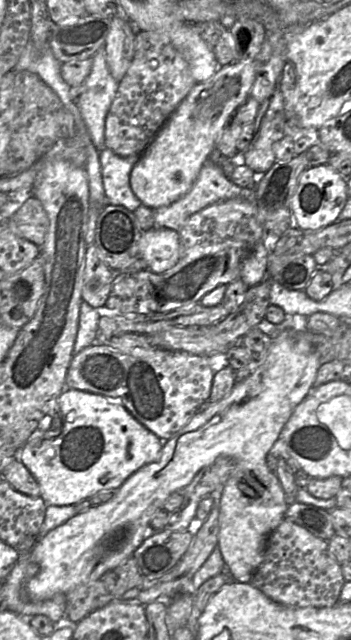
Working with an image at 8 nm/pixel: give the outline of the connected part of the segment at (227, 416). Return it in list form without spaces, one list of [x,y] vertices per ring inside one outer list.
[[[299,314],[290,316],[291,327],[284,328],[276,337],[272,337],[265,361],[246,379],[237,382],[227,397],[215,403],[206,403],[168,440],[158,459],[133,473],[109,501],[91,506],[87,511],[76,514],[38,539],[29,553],[33,556],[33,561],[39,564],[40,569],[26,582],[25,596],[32,601],[44,601],[57,594],[67,594],[79,585],[102,580],[106,572],[133,556],[135,550],[147,537],[153,514],[158,508],[163,507],[167,497],[172,492],[185,488],[202,468],[211,466],[220,456],[234,457],[237,465],[222,490],[218,547],[230,578],[240,583],[249,583],[263,561],[269,535],[285,518],[288,506],[278,478],[266,465],[266,456],[279,438],[294,408],[314,387],[317,371],[322,365],[315,356],[314,346],[305,339],[304,331],[308,330],[307,317]]]

